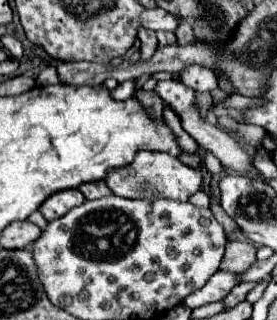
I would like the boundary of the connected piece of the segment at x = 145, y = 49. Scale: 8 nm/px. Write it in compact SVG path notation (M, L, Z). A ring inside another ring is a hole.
M142 27L142 29L138 31L138 39L140 39L140 43L142 43L142 59L140 59L140 61L150 59L150 57L154 55L154 51L156 51L156 43L158 43L156 33L154 33L154 31L148 31L148 29Z

